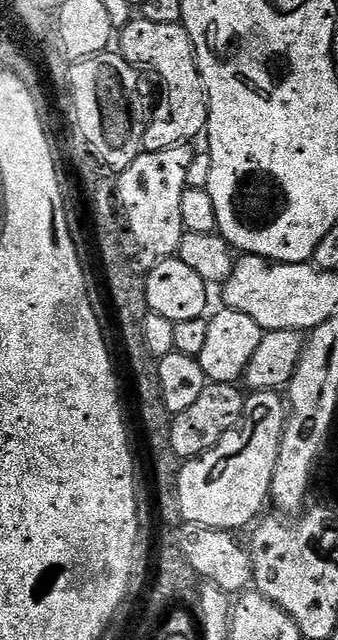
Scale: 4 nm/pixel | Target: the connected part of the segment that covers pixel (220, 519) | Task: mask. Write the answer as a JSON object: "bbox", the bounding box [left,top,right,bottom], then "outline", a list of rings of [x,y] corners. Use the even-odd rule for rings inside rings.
{"bbox":[176,390,286,532],"outline":[[[257,390],[249,393],[244,400],[244,417],[210,452],[200,458],[187,459],[179,467],[176,480],[177,508],[184,522],[202,524],[215,530],[240,532],[243,526],[251,527],[265,513],[264,502],[269,501],[272,492],[274,464],[278,464],[280,441],[284,435],[286,421],[286,402],[275,390]]]}

